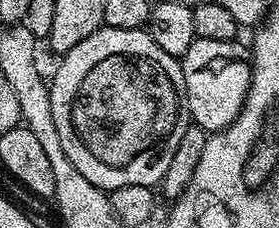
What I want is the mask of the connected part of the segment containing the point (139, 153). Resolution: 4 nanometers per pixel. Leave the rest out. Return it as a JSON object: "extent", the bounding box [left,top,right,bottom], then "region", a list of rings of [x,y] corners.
{"extent":[49,26,192,192],"region":[[[103,26],[102,29],[86,36],[76,47],[58,59],[54,75],[49,79],[51,88],[51,103],[53,104],[53,121],[57,123],[57,133],[61,136],[61,148],[65,148],[65,156],[69,156],[69,164],[89,180],[89,184],[100,186],[108,192],[117,188],[125,188],[125,184],[145,184],[154,187],[162,183],[169,163],[173,160],[173,152],[177,152],[177,144],[181,144],[181,136],[185,136],[185,128],[192,125],[191,113],[187,107],[187,93],[183,79],[183,67],[180,59],[169,56],[169,52],[161,52],[157,44],[146,32],[146,29],[122,30],[112,26]]]}

